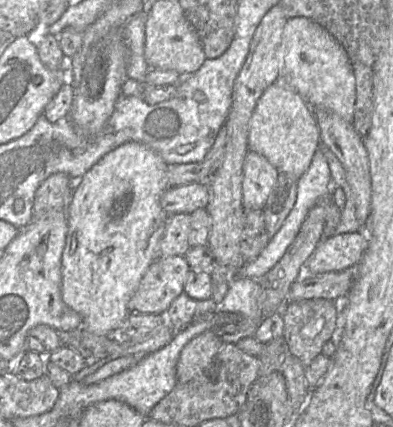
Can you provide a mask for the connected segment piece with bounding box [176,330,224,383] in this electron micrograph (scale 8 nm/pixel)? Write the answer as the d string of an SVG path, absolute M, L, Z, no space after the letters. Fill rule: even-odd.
M207 330L182 349L176 366L177 382L187 383L208 371L224 342L212 330Z

